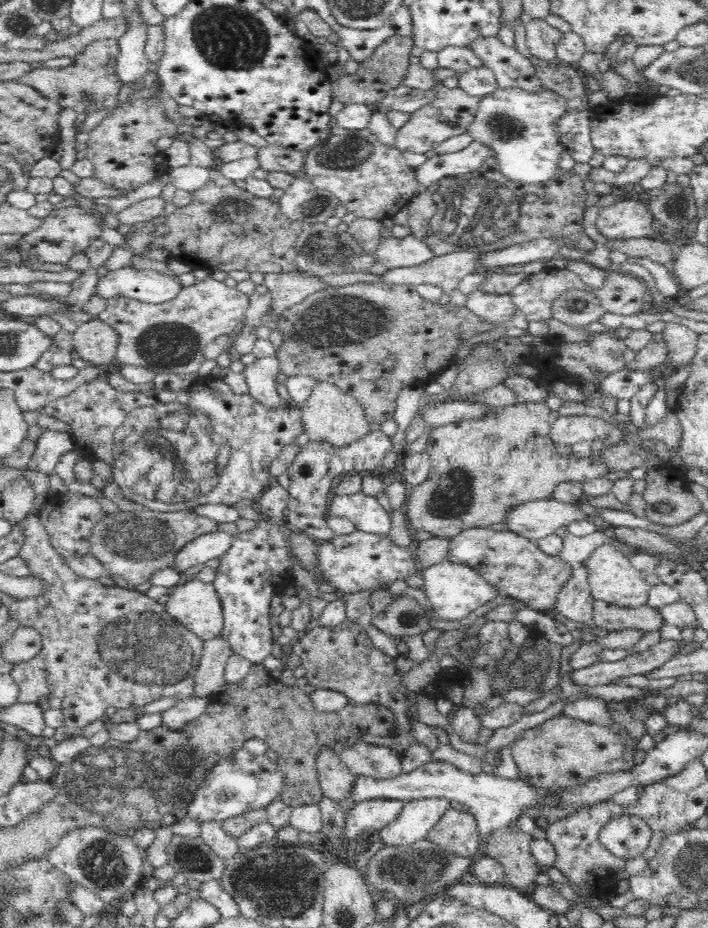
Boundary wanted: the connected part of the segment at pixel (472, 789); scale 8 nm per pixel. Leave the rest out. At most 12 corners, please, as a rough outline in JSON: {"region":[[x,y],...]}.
{"region":[[430,759],[392,778],[358,776],[351,799],[446,798],[472,810],[482,840],[539,808],[519,778]]}

